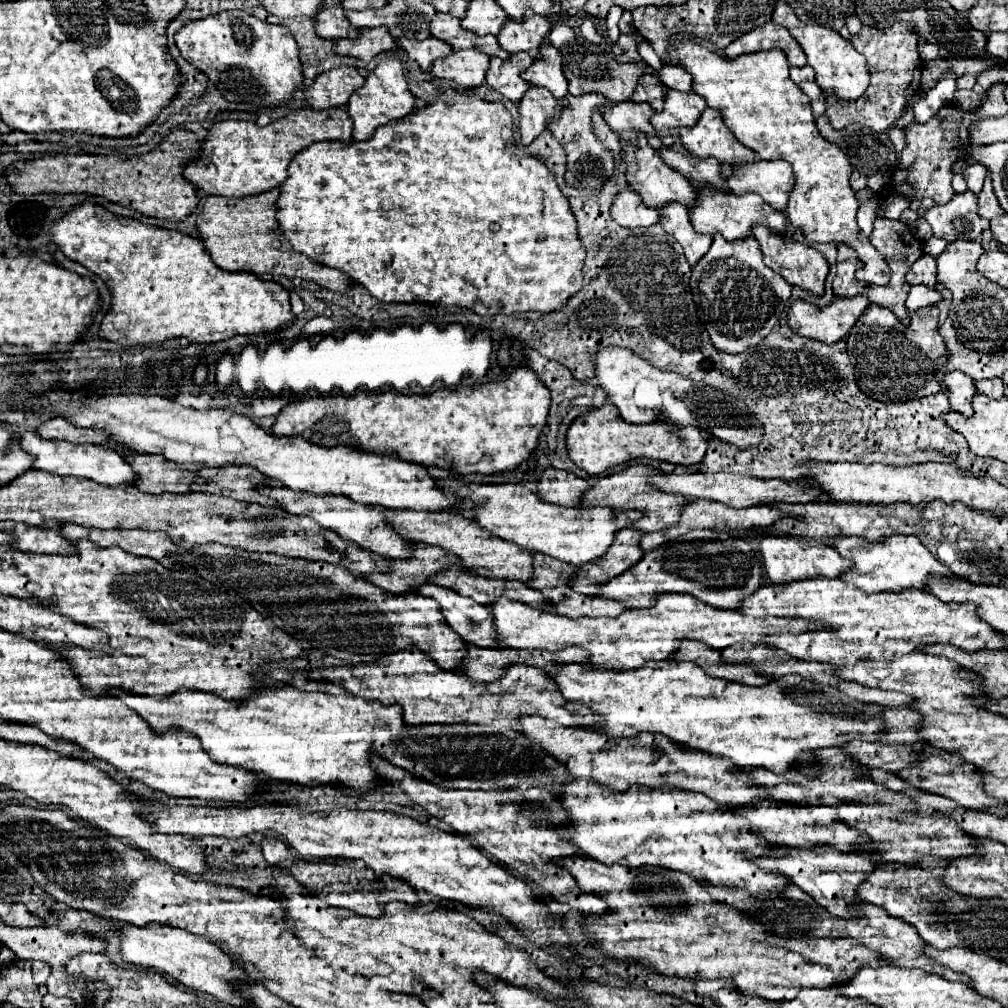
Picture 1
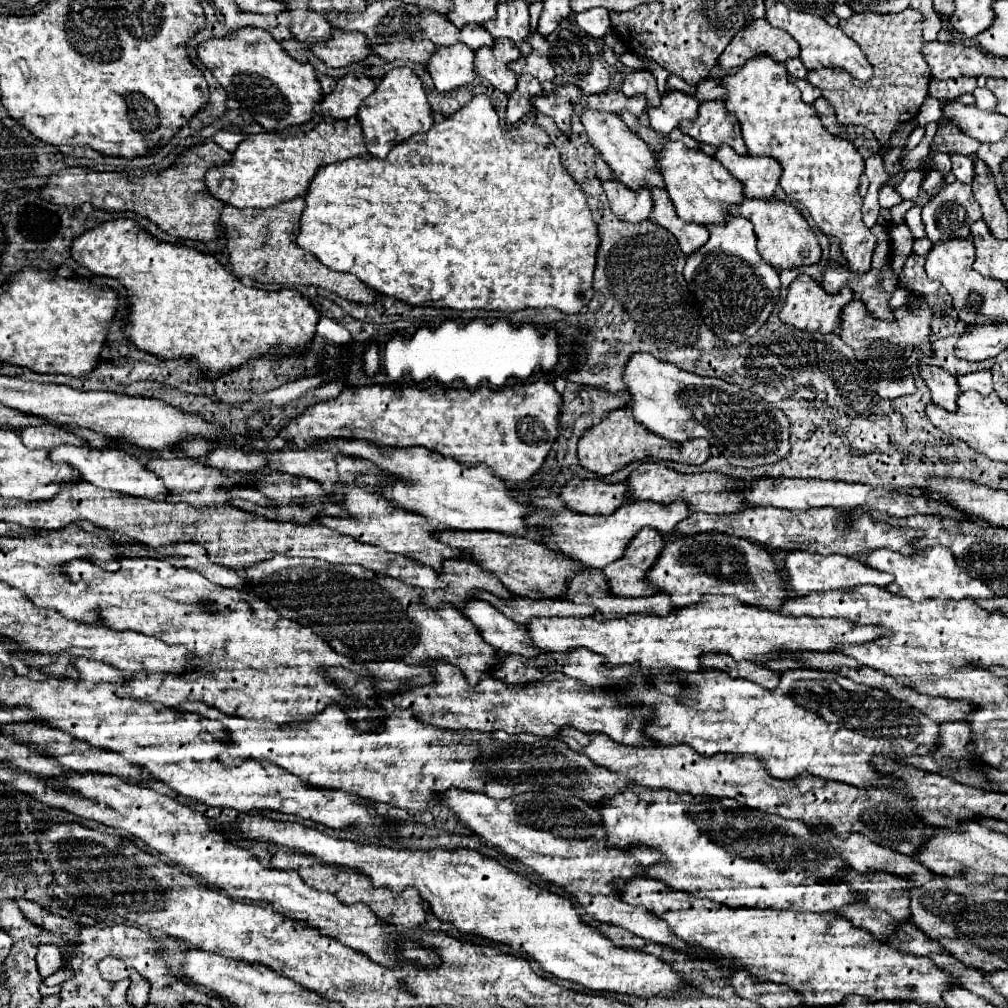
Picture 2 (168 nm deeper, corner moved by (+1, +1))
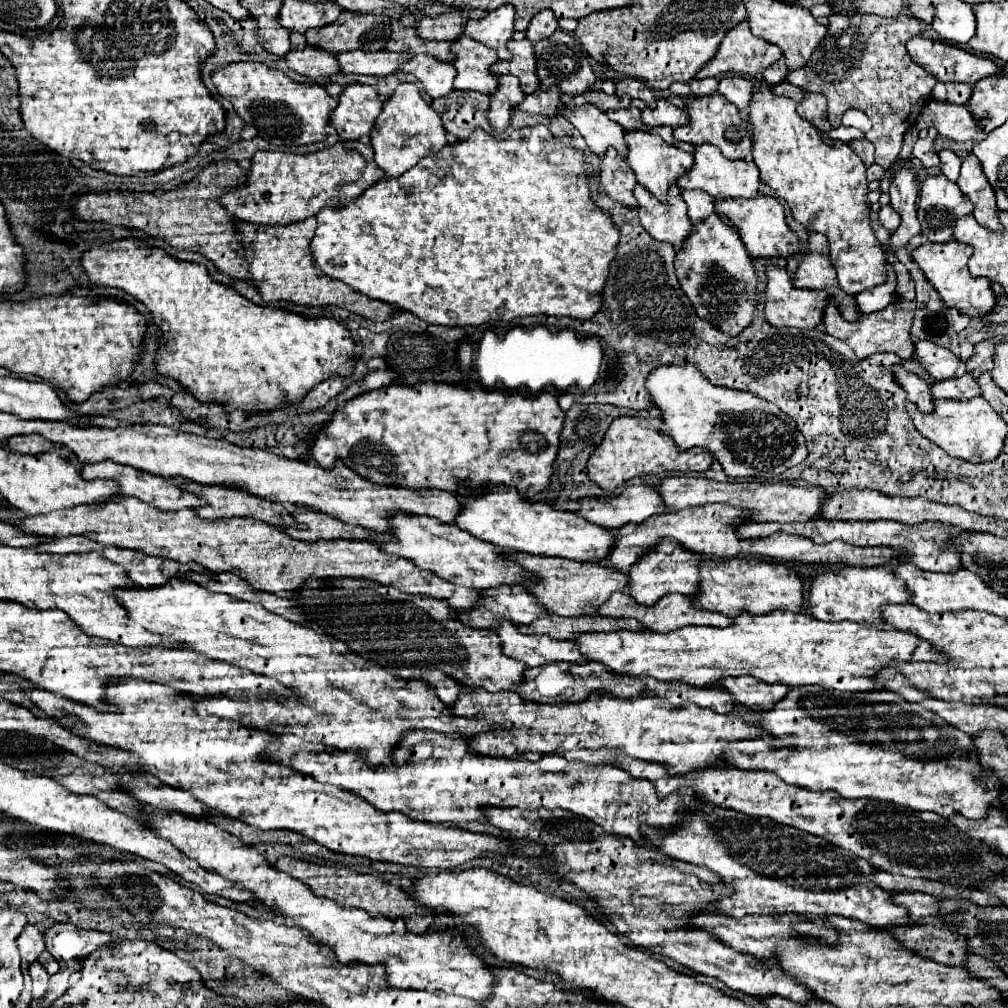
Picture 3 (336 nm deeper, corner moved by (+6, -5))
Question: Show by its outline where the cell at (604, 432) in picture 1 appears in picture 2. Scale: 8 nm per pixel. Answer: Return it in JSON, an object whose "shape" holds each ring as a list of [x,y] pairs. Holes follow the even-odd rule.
{"shape":[[[626,407],[610,411],[608,417],[604,417],[598,425],[588,427],[578,441],[580,465],[600,477],[610,475],[622,469],[624,465],[632,461],[642,461],[646,457],[654,457],[660,461],[700,465],[710,457],[710,443],[706,439],[688,439],[684,443],[670,443],[670,439],[662,439],[660,435],[654,435],[652,431],[646,431],[646,427],[634,423],[634,417],[630,415],[630,409]]]}

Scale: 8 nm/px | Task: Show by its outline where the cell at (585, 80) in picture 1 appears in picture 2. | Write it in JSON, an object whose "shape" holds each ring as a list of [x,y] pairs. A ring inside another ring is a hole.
{"shape":[[[574,15],[566,17],[548,37],[546,37],[550,51],[550,63],[556,71],[556,85],[576,85],[584,91],[584,95],[594,95],[594,93],[604,93],[608,91],[608,87],[612,85],[612,75],[610,71],[602,65],[602,49],[600,45],[586,33],[580,29],[580,25],[576,23]]]}

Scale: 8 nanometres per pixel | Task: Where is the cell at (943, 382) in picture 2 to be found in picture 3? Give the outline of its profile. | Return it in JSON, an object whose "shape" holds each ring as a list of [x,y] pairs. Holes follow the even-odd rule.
{"shape":[[[893,365],[895,381],[905,389],[907,399],[917,405],[921,413],[933,411],[933,397],[929,397],[929,383],[923,381],[919,375],[907,371],[903,365]]]}

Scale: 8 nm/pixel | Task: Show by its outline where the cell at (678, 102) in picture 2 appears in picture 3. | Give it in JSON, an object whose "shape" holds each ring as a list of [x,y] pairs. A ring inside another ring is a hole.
{"shape":[[[659,98],[656,101],[655,109],[645,109],[643,111],[643,123],[645,125],[669,125],[669,127],[679,127],[679,125],[687,125],[689,117],[683,109],[675,107],[673,103],[669,103],[665,98]]]}

